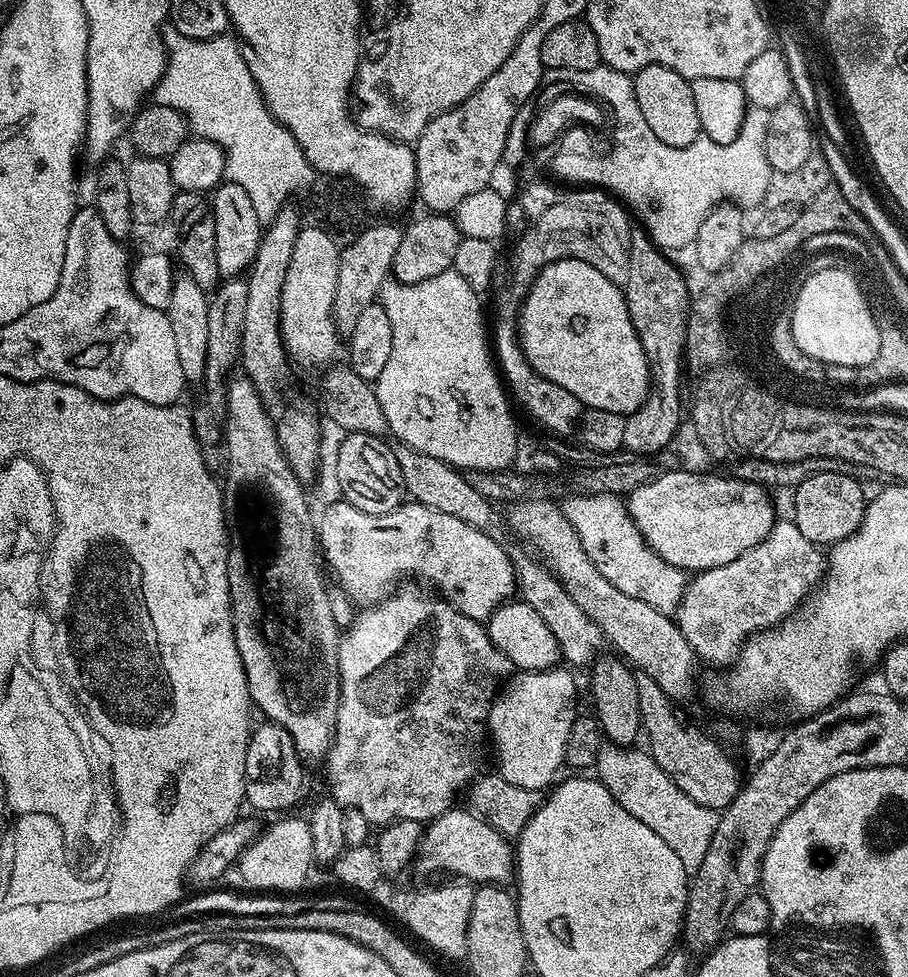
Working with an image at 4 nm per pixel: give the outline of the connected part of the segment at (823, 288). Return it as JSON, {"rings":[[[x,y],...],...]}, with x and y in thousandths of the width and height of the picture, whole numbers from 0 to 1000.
{"rings":[[[905,276],[888,285],[885,291],[880,292],[877,307],[872,311],[872,338],[874,349],[879,352],[880,358],[883,358],[883,362],[890,362],[892,366],[904,368],[905,372],[912,374],[948,377],[963,371],[967,362],[970,333],[965,332],[964,325],[960,324],[961,316],[956,310],[948,288],[943,288],[936,278],[934,276]]]}

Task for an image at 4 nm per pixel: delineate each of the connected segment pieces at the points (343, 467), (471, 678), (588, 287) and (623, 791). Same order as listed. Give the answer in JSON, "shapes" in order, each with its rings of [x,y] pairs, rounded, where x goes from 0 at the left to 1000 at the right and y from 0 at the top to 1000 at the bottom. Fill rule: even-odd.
{"shapes":[[[[384,442],[378,447],[370,463],[370,491],[374,494],[373,507],[384,516],[394,518],[403,526],[425,526],[446,515],[445,490],[438,481],[438,469],[433,455],[417,446]]],[[[458,596],[446,597],[444,600],[437,601],[417,618],[411,618],[393,625],[382,643],[381,649],[376,650],[372,661],[374,718],[372,719],[370,749],[366,753],[366,763],[361,765],[361,773],[355,779],[357,794],[361,797],[360,814],[380,829],[384,827],[394,829],[394,833],[399,833],[399,837],[403,837],[403,841],[407,841],[412,845],[432,843],[436,839],[461,839],[464,841],[481,839],[488,831],[492,831],[503,822],[502,814],[507,810],[508,814],[530,789],[529,777],[533,774],[533,762],[535,766],[537,732],[553,697],[561,691],[559,675],[542,660],[536,642],[530,636],[513,633],[488,610]]],[[[617,266],[595,275],[574,313],[570,343],[584,376],[611,394],[628,399],[644,419],[691,427],[703,420],[714,405],[717,383],[694,325],[688,296],[646,268]]],[[[665,760],[660,768],[654,787],[657,797],[664,800],[683,824],[698,837],[716,846],[725,858],[733,862],[738,870],[746,874],[760,895],[773,884],[784,855],[789,850],[792,832],[770,825],[762,817],[747,809],[747,805],[710,767],[693,766],[686,763]]]]}

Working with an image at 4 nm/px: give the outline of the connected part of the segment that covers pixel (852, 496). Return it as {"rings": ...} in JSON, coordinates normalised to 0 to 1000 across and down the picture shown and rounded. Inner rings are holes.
{"rings":[[[930,481],[891,486],[874,499],[874,506],[871,531],[887,551],[892,551],[892,555],[900,559],[915,559],[932,552],[945,542],[952,529],[952,499],[941,488],[933,487]]]}

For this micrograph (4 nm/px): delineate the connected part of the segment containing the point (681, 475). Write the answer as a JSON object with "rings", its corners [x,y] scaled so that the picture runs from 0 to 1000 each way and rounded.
{"rings":[[[728,482],[726,486],[719,488],[714,495],[703,497],[697,504],[689,508],[692,524],[696,528],[696,532],[703,538],[703,542],[709,548],[709,554],[715,557],[720,564],[733,575],[738,575],[738,579],[747,579],[752,581],[754,586],[768,588],[780,584],[786,580],[798,579],[802,575],[807,575],[815,567],[822,567],[822,563],[826,563],[826,559],[835,559],[835,555],[839,555],[839,551],[844,551],[844,547],[848,547],[848,542],[856,534],[857,525],[850,521],[850,512],[846,509],[847,501],[840,495],[831,495],[826,492],[817,492],[807,489],[805,486],[798,487],[779,487],[775,483],[735,483]]]}

